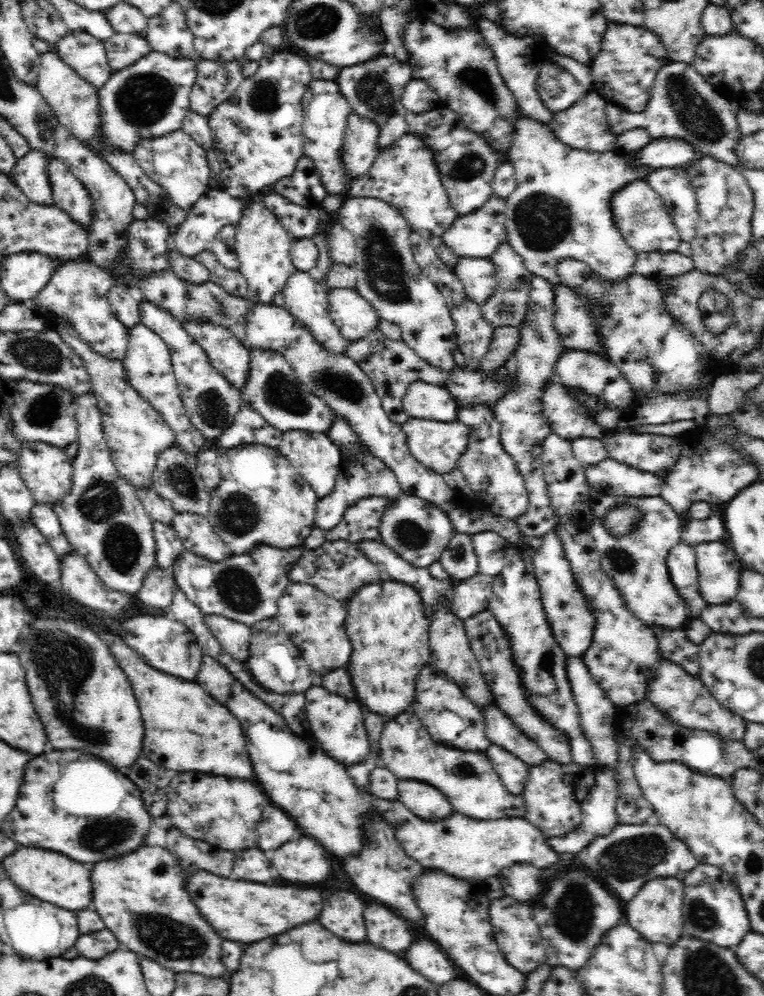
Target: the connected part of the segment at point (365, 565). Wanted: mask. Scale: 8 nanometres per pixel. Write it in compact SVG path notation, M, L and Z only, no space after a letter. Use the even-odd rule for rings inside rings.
M347 540L325 541L316 549L306 548L288 571L292 583L311 584L342 602L346 602L364 583L381 581L385 577L378 566L361 553L357 543Z

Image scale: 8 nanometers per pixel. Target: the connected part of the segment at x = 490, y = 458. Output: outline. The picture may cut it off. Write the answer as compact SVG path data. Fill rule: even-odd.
M481 404L462 407L457 421L471 429L468 446L456 463L456 470L462 472L468 492L494 515L510 519L520 516L530 504L528 492L512 455L500 443L501 425L494 416L493 408Z

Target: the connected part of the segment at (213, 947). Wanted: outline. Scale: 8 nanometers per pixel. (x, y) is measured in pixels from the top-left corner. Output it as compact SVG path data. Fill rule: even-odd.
M145 845L138 851L129 853L128 855L106 860L106 862L98 862L98 864L92 866L92 894L94 894L94 898L92 899L94 906L91 908L100 914L100 917L104 920L104 924L106 924L106 928L110 928L120 943L126 944L129 950L138 953L140 956L148 957L159 962L164 968L171 970L174 974L190 972L210 978L221 978L226 974L227 970L226 965L222 962L222 938L220 938L220 936L212 930L212 926L202 918L200 910L193 902L193 898L188 894L188 889L186 889L186 876L187 872L185 872L172 853L160 846Z

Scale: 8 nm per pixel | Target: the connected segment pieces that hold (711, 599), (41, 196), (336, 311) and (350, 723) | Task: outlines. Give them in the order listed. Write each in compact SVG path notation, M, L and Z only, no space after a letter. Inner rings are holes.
M727 541L693 545L700 594L708 605L728 604L740 588L742 562Z
M31 149L29 154L17 160L16 167L7 176L32 202L52 206L54 197L48 180L48 167L49 156Z
M328 289L328 293L330 318L343 338L356 342L378 329L376 309L356 289Z
M317 682L306 690L304 695L306 716L310 721L313 738L324 753L345 765L364 762L370 754L370 741L368 741L364 713L358 700L346 700L342 696L336 696L326 688L318 686Z

